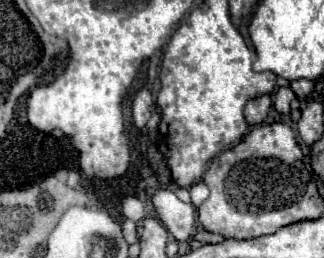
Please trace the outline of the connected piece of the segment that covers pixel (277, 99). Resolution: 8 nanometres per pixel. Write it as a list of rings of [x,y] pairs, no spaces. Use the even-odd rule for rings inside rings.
[[[278,88],[274,94],[274,108],[280,114],[290,114],[290,102],[296,98],[296,94],[290,88]]]

